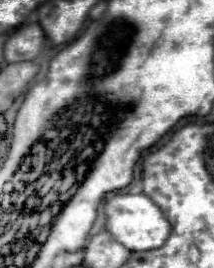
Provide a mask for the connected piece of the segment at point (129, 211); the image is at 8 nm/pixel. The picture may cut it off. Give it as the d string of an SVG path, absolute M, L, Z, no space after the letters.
M117 193L105 201L105 213L107 213L107 231L131 251L157 249L167 241L171 233L171 223L163 215L163 211L155 205L155 201L149 199L147 195Z

